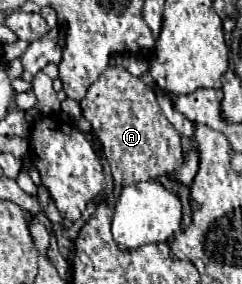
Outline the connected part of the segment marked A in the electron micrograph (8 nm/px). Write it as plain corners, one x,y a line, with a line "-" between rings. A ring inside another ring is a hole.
108,67
104,75
90,85
80,107
82,115
90,121
94,135
102,143
114,183
126,187
172,175
182,167
184,153
178,131
164,117
154,91
124,67

